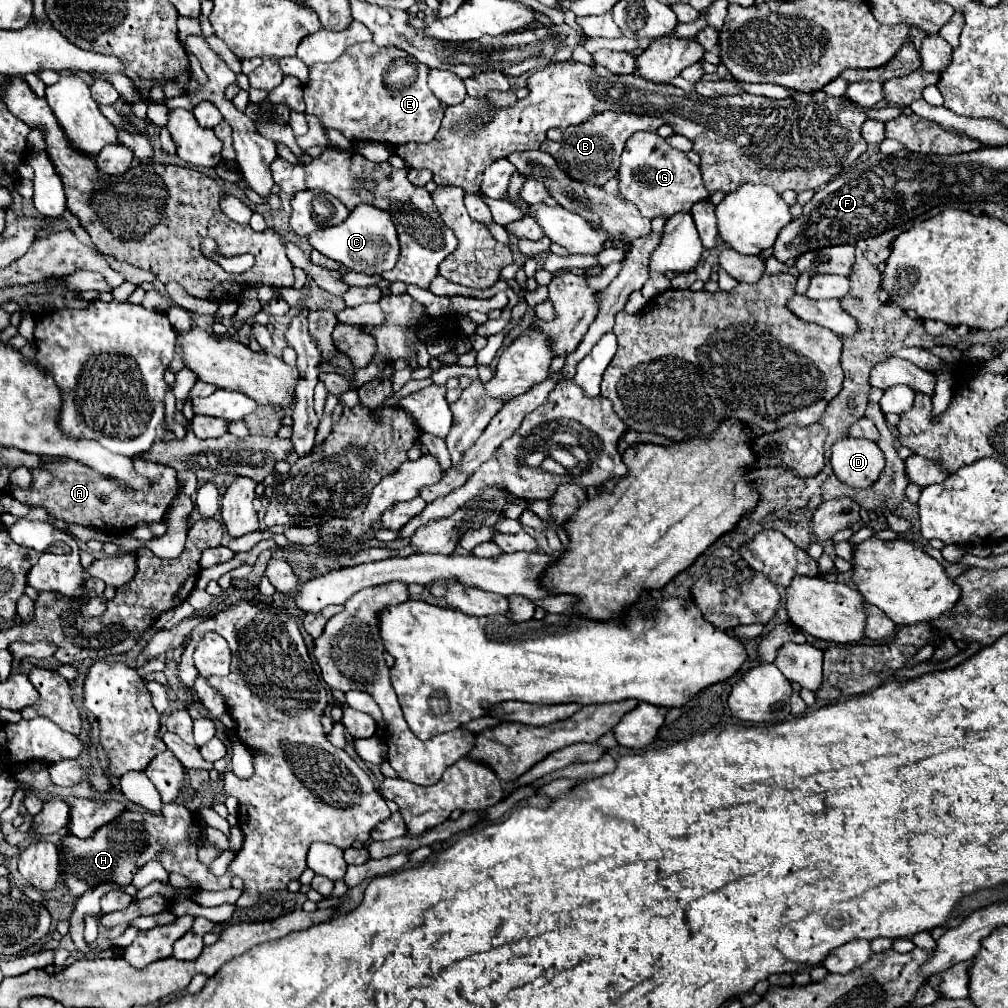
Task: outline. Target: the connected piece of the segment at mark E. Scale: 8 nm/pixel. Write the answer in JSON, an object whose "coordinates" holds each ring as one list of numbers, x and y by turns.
{"coordinates":[[374,42,354,44,330,64,314,64,304,86,304,102,306,114,318,116,324,126,340,130,350,142,374,140,392,146,406,142,430,142,444,118,442,102,428,88,428,66,420,64,414,56,400,48,378,48]]}

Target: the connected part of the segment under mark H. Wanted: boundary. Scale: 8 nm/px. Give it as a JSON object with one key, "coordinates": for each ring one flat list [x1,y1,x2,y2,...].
{"coordinates":[[170,802,170,804,162,804,160,814,154,814,154,812,122,812,116,820,112,820,110,824,104,824,102,828,98,828,94,832,94,836,90,836,90,838,78,838,74,834,66,834,66,836,62,836,62,844,60,844,60,848,64,850,64,864,62,864,60,880,68,888,68,896,80,898,84,892,96,888,98,884,110,882,114,886,128,886,132,882,134,874,146,862,158,860,166,868,168,874,170,872,182,874,188,880,192,880,194,884,198,884,200,890,230,888,230,882,234,878,232,872,226,872,224,876,214,876,210,872,210,868,198,860,198,844,190,840,190,832,188,832,192,824,194,824,194,812,188,810,186,806,178,804,178,802]]}

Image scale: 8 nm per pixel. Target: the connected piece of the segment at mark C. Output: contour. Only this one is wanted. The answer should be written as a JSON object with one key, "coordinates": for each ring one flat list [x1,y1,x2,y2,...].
{"coordinates":[[370,204,356,206,350,212,350,216,346,218,346,222,310,234,308,242,318,252,322,252,324,256,344,264,348,270,364,272,368,276,374,276,374,274,380,274,380,272,386,272,386,270,394,268,394,264,398,260,398,254,400,254,396,228,394,228,394,224,390,220,390,214,378,210,378,208,370,206]]}

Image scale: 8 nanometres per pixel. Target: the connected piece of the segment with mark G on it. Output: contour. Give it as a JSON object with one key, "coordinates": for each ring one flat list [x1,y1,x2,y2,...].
{"coordinates":[[636,132,626,142,620,156,618,168,620,192,638,206,640,214,646,218,670,218,676,212,690,212,698,200,706,200,710,192,704,186,700,166,696,166,684,152,678,152,666,144,656,132]]}

